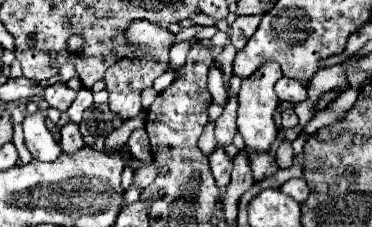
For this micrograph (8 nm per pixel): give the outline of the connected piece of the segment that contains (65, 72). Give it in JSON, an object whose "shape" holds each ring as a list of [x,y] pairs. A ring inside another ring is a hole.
{"shape":[[[65,63],[63,66],[61,66],[59,72],[51,77],[45,85],[53,85],[56,82],[64,82],[66,83],[73,77],[78,77],[78,73],[76,72],[74,66],[70,63]]]}

